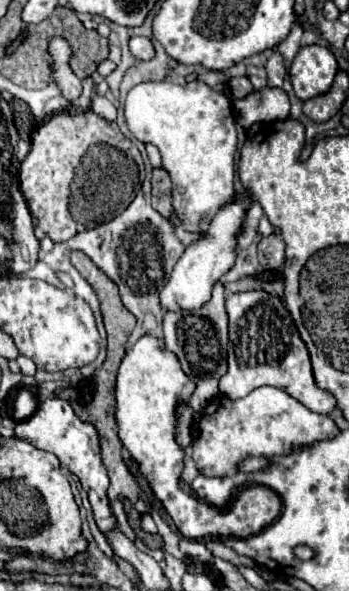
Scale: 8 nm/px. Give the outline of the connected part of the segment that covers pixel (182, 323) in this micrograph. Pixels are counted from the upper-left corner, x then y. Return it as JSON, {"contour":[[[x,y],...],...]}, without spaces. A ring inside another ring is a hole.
{"contour":[[[217,282],[213,286],[213,296],[207,304],[199,310],[185,310],[185,312],[163,312],[163,330],[165,330],[165,344],[171,352],[177,354],[183,372],[195,382],[195,392],[191,396],[189,406],[195,412],[201,412],[213,396],[219,394],[217,382],[227,372],[227,312],[225,312],[225,294],[223,284]]]}

